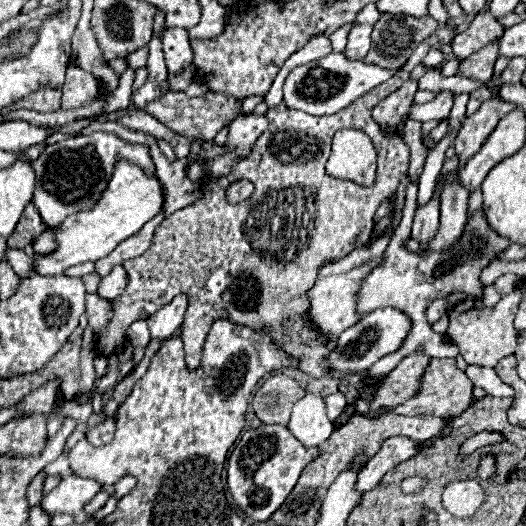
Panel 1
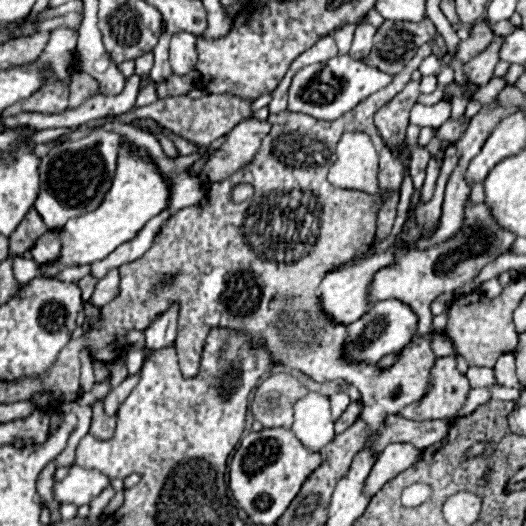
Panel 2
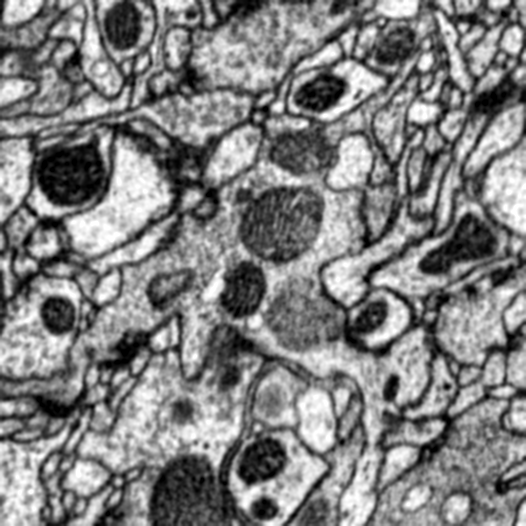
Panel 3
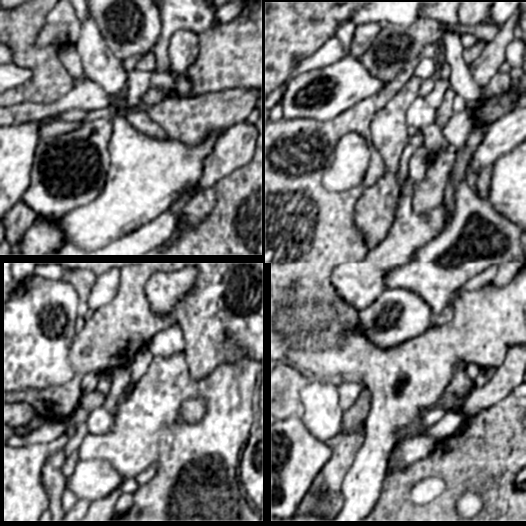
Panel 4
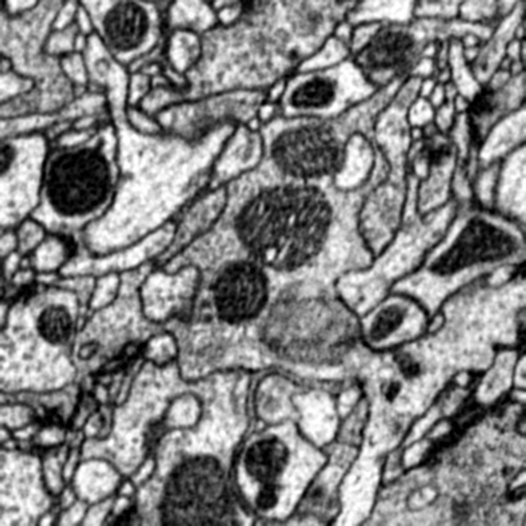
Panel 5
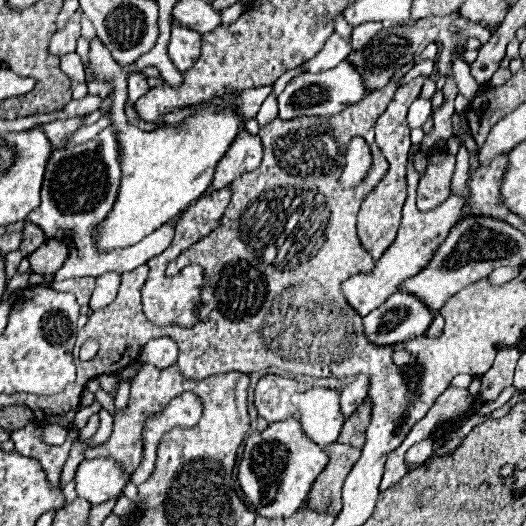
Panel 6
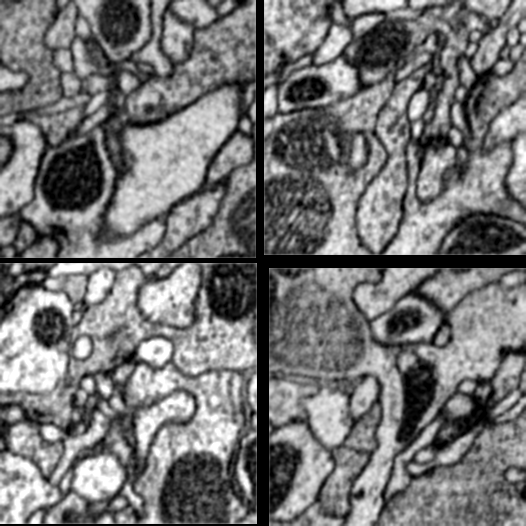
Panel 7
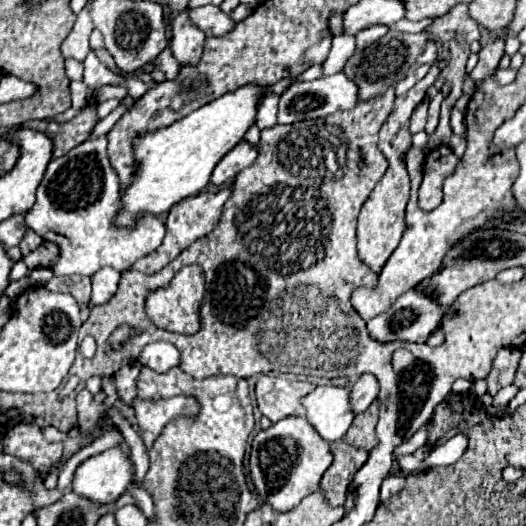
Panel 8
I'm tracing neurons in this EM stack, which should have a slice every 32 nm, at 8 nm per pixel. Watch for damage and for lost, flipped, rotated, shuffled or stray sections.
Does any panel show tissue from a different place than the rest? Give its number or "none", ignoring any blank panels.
none

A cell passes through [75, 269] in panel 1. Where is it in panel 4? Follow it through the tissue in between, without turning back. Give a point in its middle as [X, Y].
[52, 271]

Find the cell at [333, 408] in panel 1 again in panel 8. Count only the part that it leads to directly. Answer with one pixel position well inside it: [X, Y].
[364, 392]

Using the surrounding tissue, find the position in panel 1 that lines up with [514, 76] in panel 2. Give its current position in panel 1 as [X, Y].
[517, 70]

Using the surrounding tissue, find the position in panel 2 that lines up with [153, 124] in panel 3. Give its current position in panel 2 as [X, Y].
[157, 125]

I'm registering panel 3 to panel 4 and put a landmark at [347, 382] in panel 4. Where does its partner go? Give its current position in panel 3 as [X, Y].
[341, 385]

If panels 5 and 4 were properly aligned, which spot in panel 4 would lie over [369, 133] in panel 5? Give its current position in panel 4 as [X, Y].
[365, 133]

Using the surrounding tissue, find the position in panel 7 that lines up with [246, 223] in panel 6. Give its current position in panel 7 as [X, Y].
[239, 218]

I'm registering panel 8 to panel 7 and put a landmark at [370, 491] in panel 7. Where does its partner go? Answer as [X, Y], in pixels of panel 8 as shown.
[367, 487]

